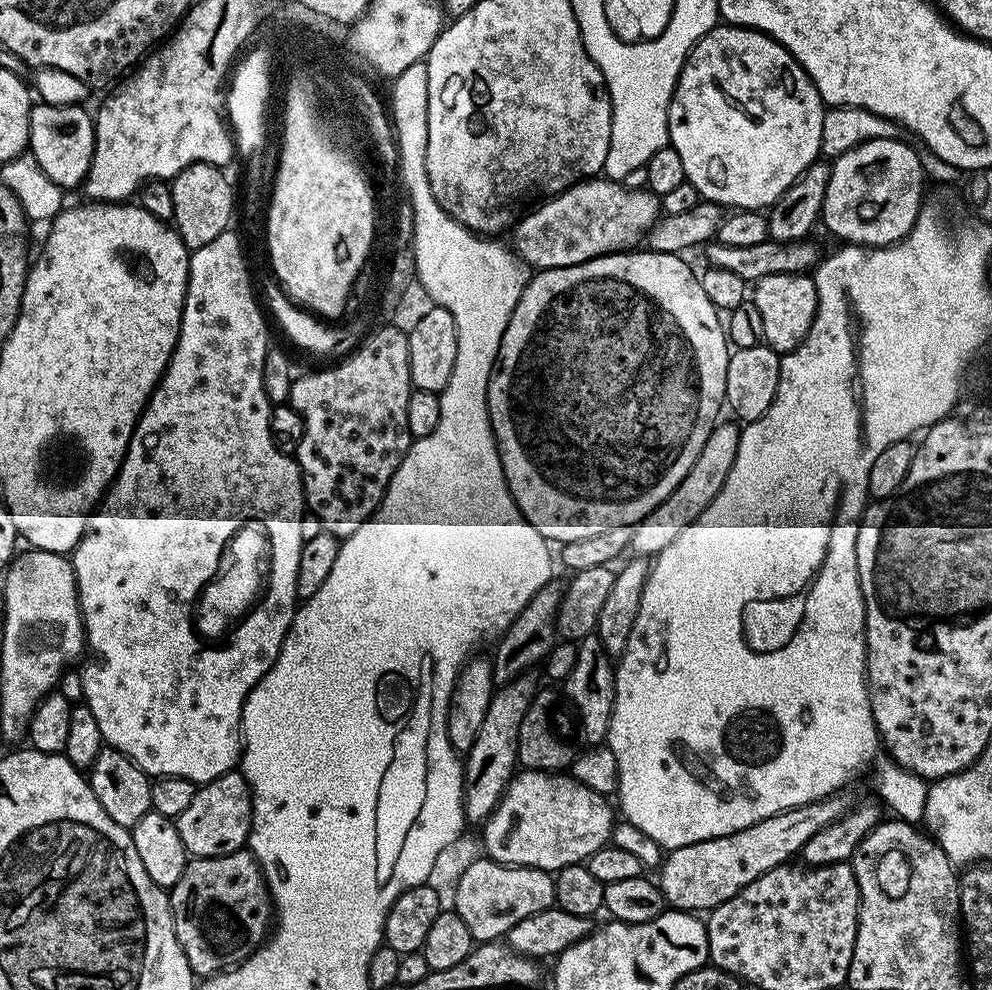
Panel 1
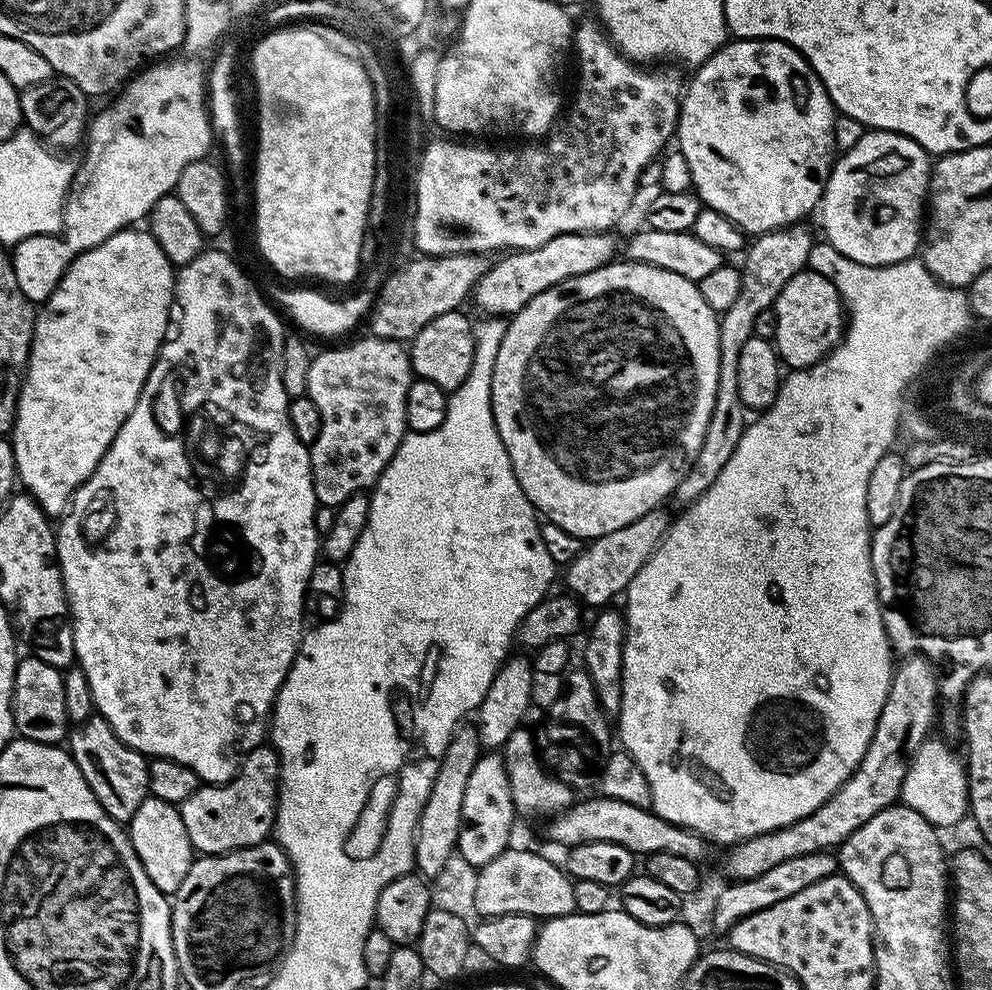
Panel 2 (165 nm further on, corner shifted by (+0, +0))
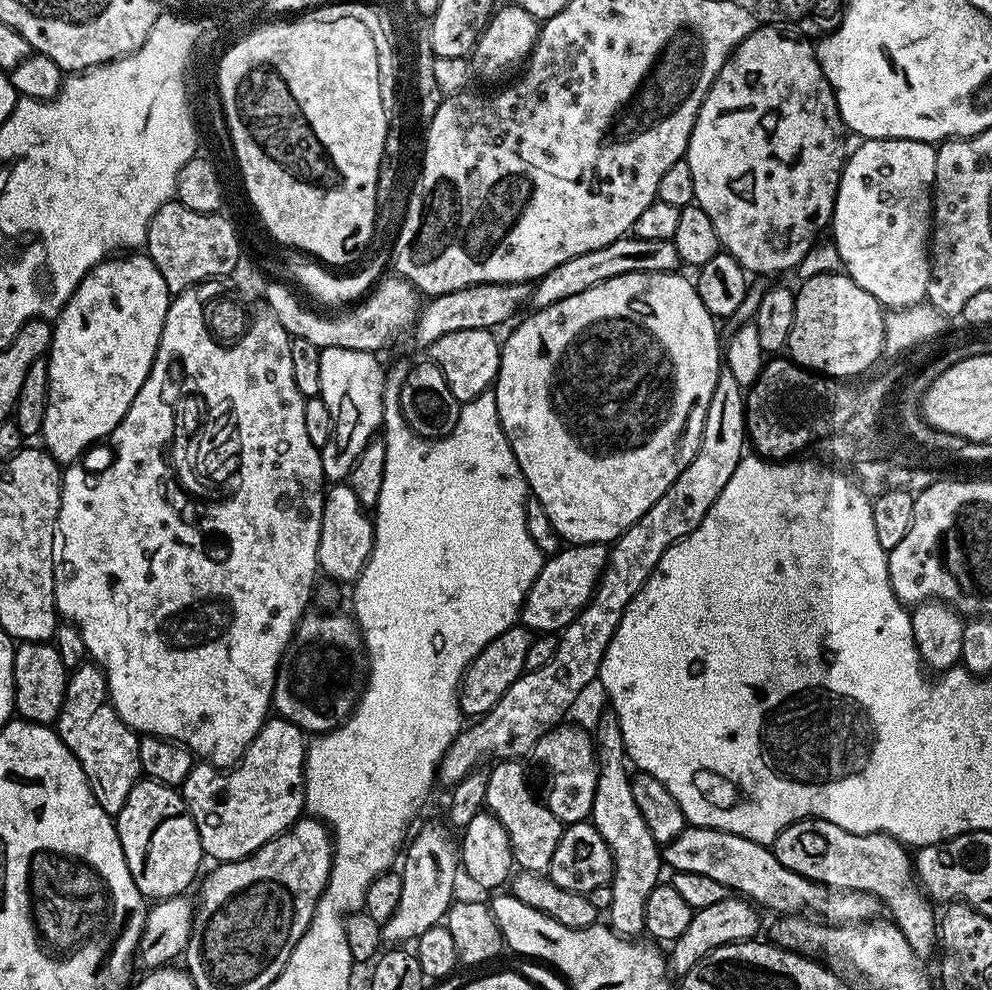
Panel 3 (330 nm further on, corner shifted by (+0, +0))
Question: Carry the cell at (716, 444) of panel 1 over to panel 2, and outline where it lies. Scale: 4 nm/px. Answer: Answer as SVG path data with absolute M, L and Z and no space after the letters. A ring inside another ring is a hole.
M663 507L650 510L642 514L642 518L630 522L630 526L622 526L622 530L613 530L610 534L602 534L598 539L585 543L578 558L566 565L565 572L568 573L564 580L568 583L567 591L584 606L608 606L619 592L620 595L627 593L634 574L642 570L644 563L652 557L654 550L668 533L670 516L664 511Z

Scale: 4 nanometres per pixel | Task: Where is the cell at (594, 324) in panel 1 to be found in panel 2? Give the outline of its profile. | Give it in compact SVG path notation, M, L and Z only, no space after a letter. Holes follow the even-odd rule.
M613 262L602 266L598 270L590 270L590 274L578 274L534 298L521 312L508 320L506 338L502 338L502 346L498 346L498 359L494 361L494 378L492 379L492 413L498 434L502 438L502 446L506 446L506 454L510 454L510 466L514 470L514 478L518 478L518 486L522 486L522 494L531 502L532 507L547 523L554 526L562 526L570 534L580 537L585 542L598 539L602 534L610 534L613 530L622 530L622 526L630 526L642 514L650 510L661 507L664 499L671 497L676 491L676 487L682 482L682 478L690 470L694 458L698 458L698 450L702 450L702 438L706 438L706 426L710 426L710 414L714 410L714 398L718 390L718 370L720 369L720 359L718 358L718 330L720 321L718 314L710 306L706 306L706 301L702 299L700 285L695 280L682 278L682 274L674 274L670 270L662 270L658 266L649 264L634 264L631 262Z

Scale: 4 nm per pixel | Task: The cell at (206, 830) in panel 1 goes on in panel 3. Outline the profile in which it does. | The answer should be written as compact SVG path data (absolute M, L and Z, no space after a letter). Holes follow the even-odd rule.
M269 718L258 730L258 734L248 744L239 764L221 770L207 762L193 763L190 774L182 786L182 795L188 805L188 813L194 818L198 838L204 847L205 857L213 861L241 860L250 855L278 834L291 828L301 819L304 806L304 754L306 733L294 722Z

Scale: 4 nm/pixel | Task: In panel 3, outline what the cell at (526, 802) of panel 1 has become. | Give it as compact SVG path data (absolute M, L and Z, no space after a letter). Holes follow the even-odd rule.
M686 826L682 834L674 838L674 842L663 845L662 860L667 867L669 864L672 872L706 874L706 878L714 878L714 882L722 882L722 886L755 902L761 909L773 908L774 911L780 912L776 914L811 914L829 924L862 924L879 917L882 912L880 901L869 892L846 892L839 888L828 888L824 884L813 884L802 874L794 874L794 870L782 866L782 862L778 862L776 853L771 847L750 842L750 838L742 838L738 834L730 834L722 830Z

